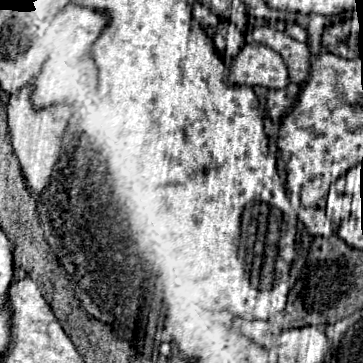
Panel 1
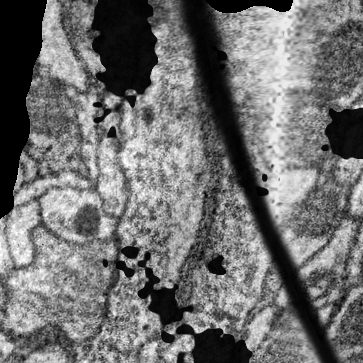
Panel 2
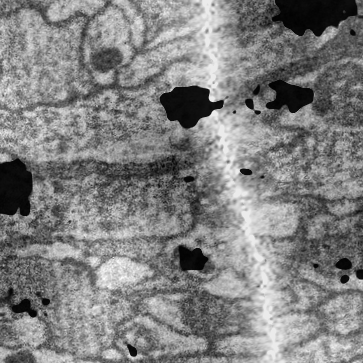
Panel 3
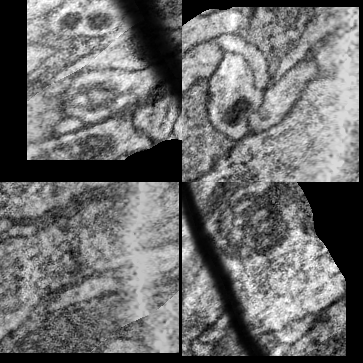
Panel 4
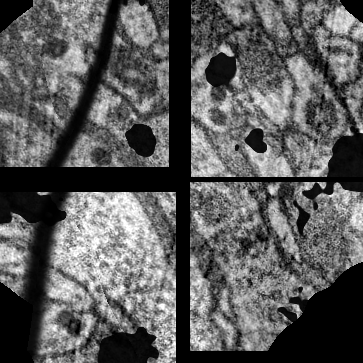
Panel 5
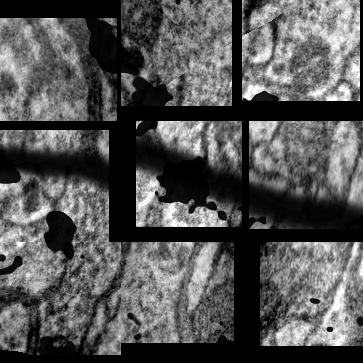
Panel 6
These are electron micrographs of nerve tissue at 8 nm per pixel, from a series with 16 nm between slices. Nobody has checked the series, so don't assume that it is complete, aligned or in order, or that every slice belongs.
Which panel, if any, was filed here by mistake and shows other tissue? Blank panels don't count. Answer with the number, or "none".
1

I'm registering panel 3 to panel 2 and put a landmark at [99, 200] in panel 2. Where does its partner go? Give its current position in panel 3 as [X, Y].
[127, 61]

